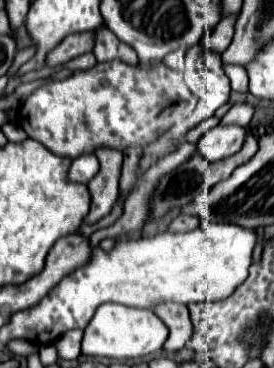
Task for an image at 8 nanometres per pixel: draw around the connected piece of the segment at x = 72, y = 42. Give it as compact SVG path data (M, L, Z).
M97 30L77 32L77 34L67 36L53 52L47 54L47 66L59 66L59 64L65 64L67 60L71 60L75 56L91 52L93 50L93 42L95 42L95 32Z

